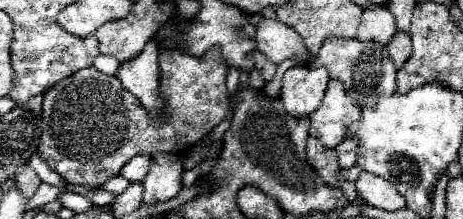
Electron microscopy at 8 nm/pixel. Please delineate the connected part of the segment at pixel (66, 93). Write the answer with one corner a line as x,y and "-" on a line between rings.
183,49
161,51
159,53
161,97
165,99
165,114
163,117
151,119
139,99
135,99
115,77
109,77
95,67
81,69
67,77
67,81
59,81
59,85
51,87
43,97
43,133
39,139
39,153
47,161
47,165
57,171
67,183
101,187
107,179
115,177
119,169
135,155
183,155
191,145
195,145
201,137
205,137
213,127
217,127
229,107
229,95
225,87
227,65
223,61
215,61
215,53
207,57
207,61
191,57
183,53

